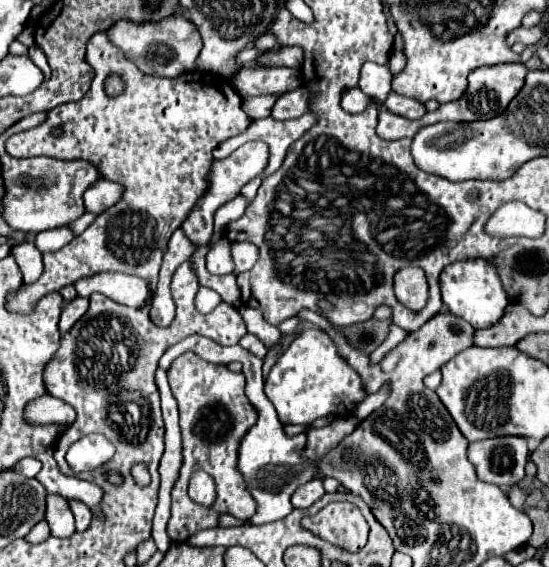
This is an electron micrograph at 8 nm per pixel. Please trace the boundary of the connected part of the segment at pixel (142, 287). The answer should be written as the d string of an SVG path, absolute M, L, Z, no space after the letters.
M95 273L93 277L77 279L75 289L79 297L89 297L91 293L100 292L129 307L141 307L149 299L147 283L141 277L127 273Z

